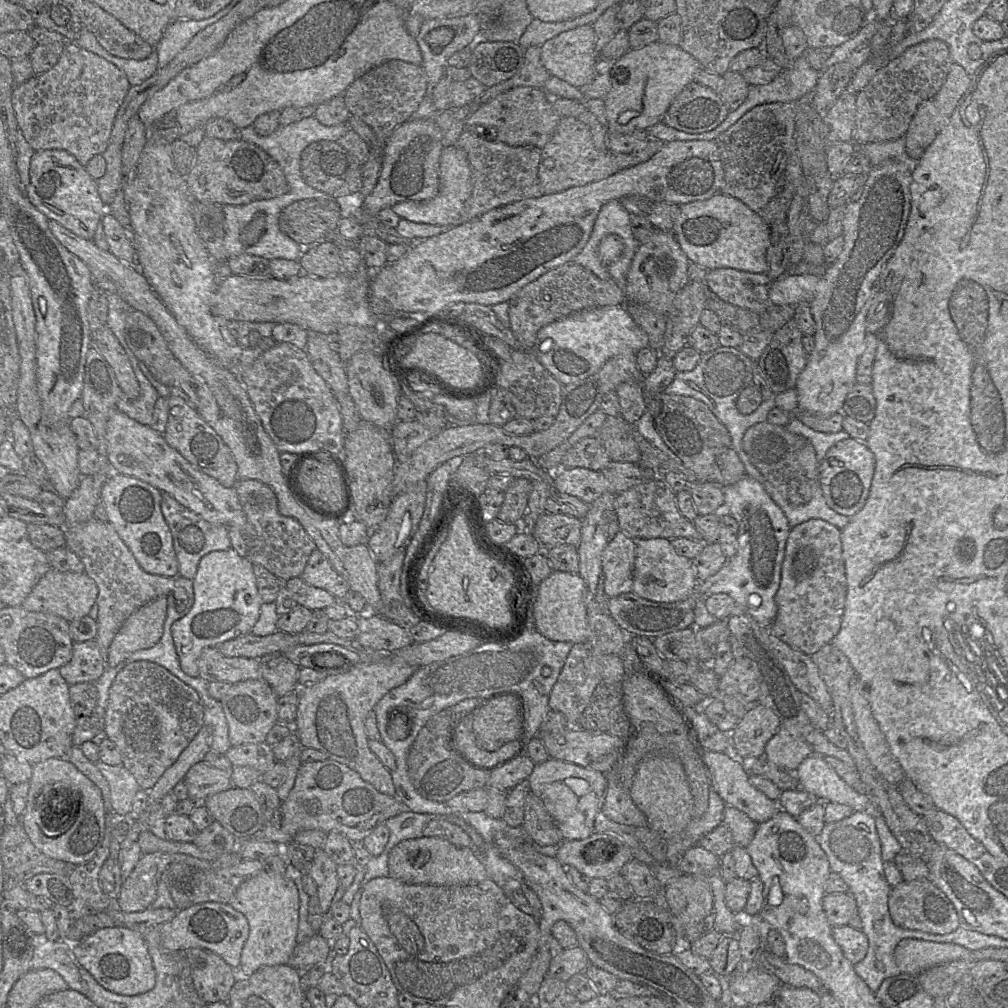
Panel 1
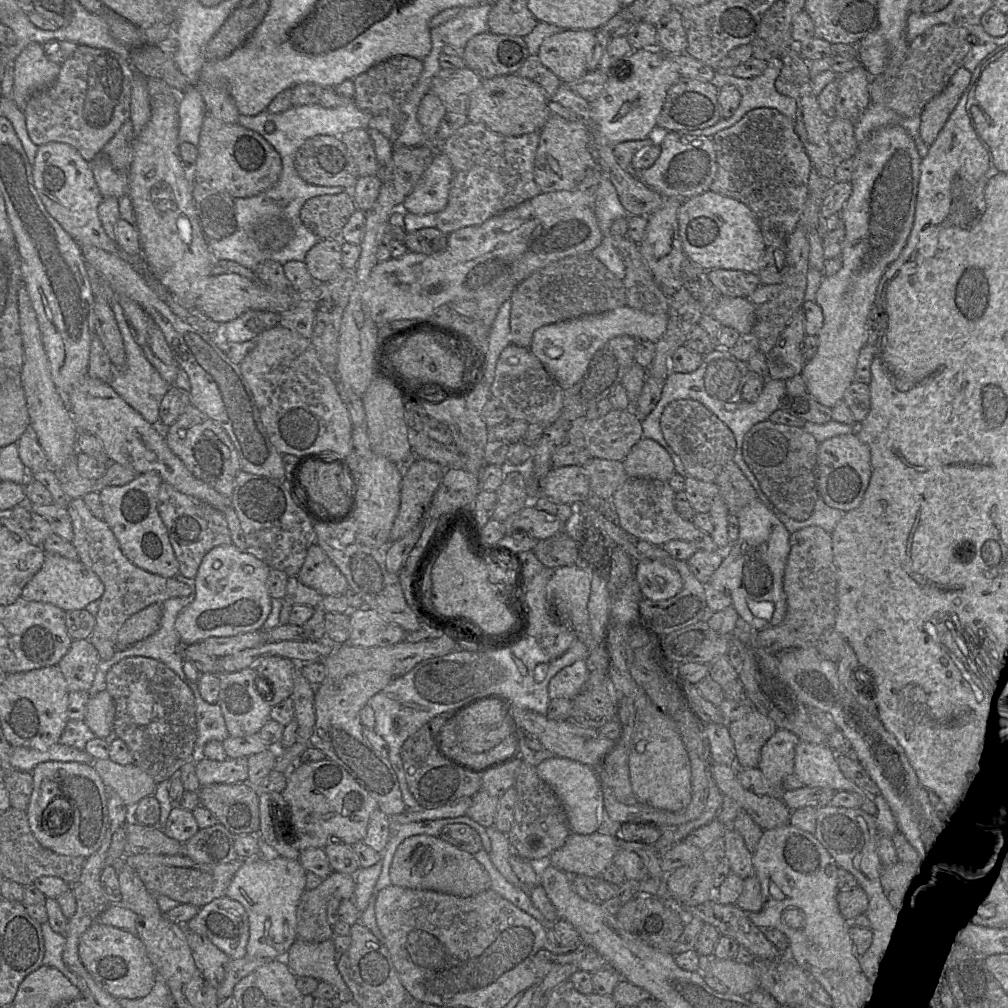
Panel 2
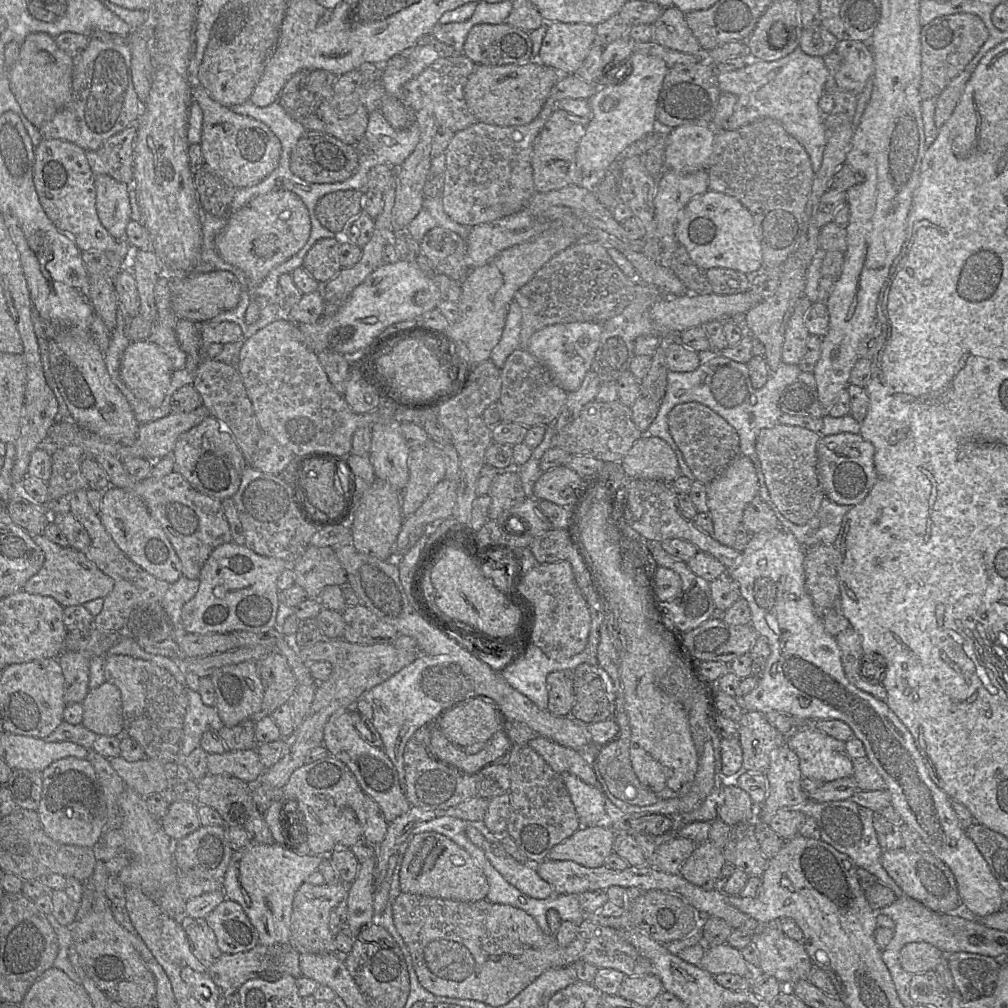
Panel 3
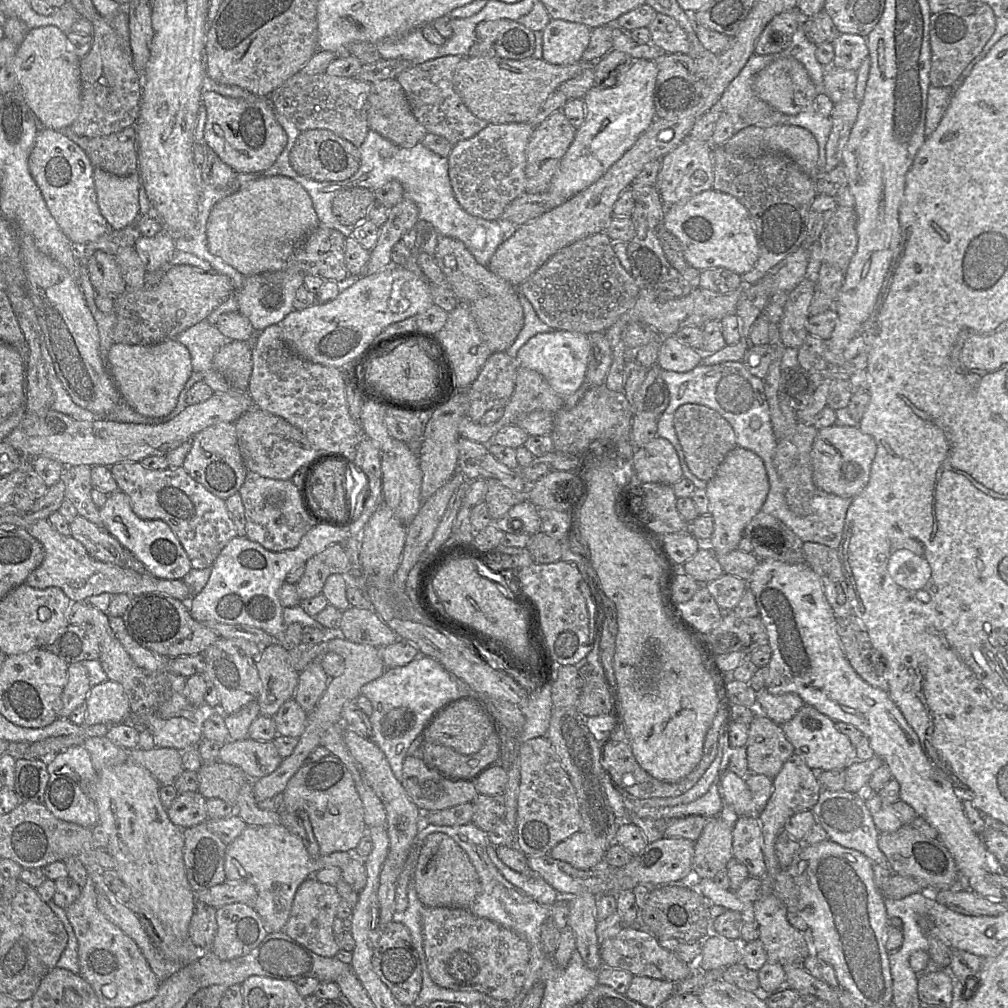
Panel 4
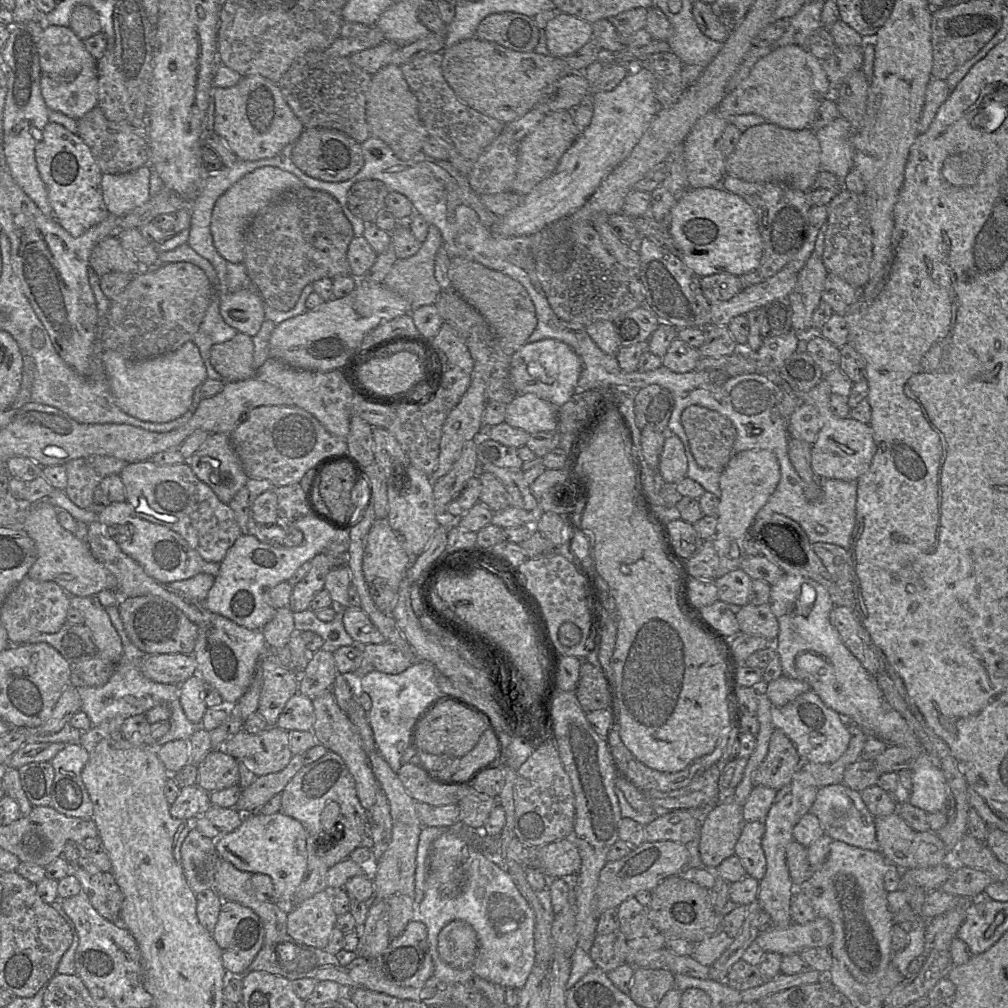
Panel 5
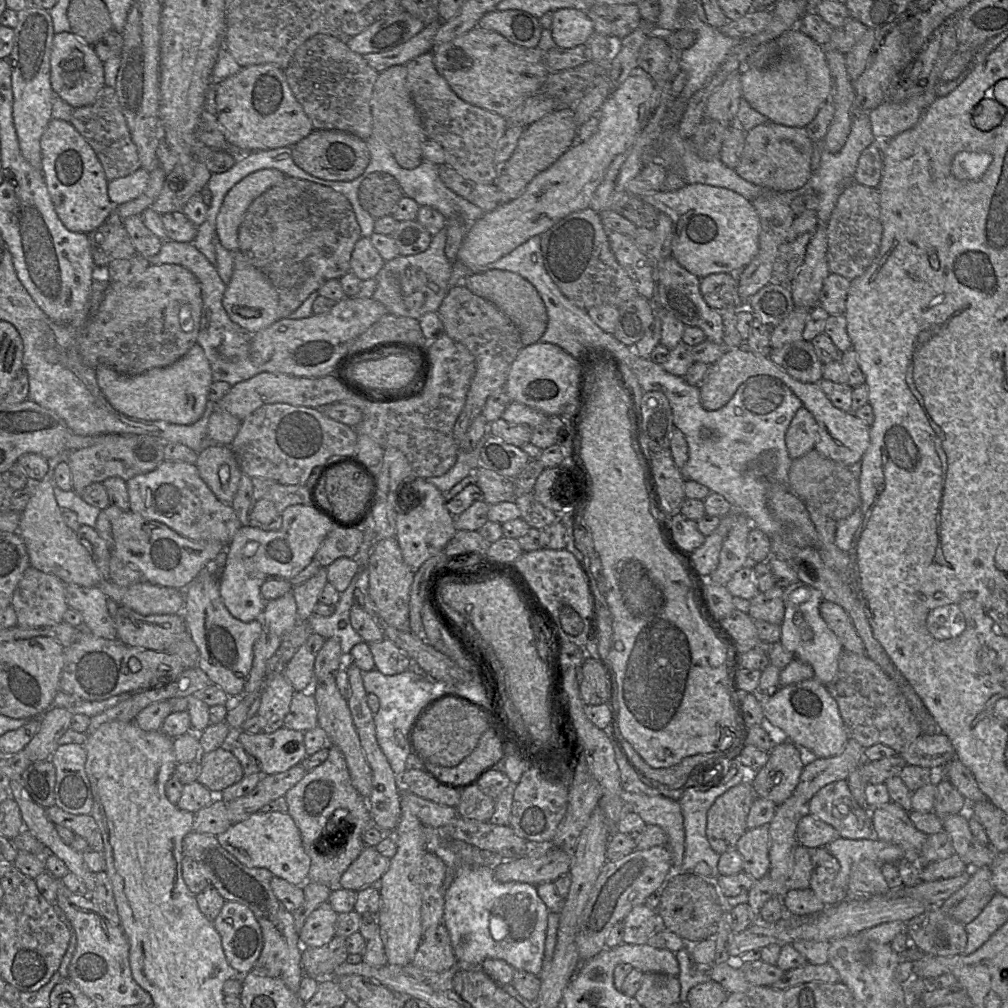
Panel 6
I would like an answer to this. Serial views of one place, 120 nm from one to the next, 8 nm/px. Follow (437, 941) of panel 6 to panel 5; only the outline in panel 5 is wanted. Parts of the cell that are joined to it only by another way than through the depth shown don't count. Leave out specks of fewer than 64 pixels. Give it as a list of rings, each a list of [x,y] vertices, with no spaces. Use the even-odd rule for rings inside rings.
[[[411,921],[401,935],[392,938],[379,956],[385,977],[400,987],[421,988],[433,977],[434,963],[427,941],[427,928]]]

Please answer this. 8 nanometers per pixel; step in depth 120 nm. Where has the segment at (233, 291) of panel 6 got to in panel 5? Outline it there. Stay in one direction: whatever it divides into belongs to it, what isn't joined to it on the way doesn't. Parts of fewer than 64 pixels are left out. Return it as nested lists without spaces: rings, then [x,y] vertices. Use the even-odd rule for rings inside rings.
[[[253,287],[228,291],[221,296],[220,314],[239,333],[254,337],[265,320],[264,301]]]

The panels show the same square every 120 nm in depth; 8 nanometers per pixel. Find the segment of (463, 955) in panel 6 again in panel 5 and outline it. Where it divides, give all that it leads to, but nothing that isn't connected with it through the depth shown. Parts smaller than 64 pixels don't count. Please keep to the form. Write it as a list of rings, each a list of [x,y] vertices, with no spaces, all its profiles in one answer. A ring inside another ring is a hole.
[[[453,825],[432,844],[432,854],[452,858],[462,868],[461,892],[455,897],[442,896],[427,876],[424,896],[417,908],[417,918],[427,928],[427,941],[434,963],[433,977],[441,982],[458,983],[475,975],[507,989],[522,989],[535,964],[535,913],[521,895],[506,869],[487,859],[480,851],[481,831]],[[453,920],[469,923],[477,933],[478,952],[471,968],[457,970],[446,964],[437,951],[440,930]]]

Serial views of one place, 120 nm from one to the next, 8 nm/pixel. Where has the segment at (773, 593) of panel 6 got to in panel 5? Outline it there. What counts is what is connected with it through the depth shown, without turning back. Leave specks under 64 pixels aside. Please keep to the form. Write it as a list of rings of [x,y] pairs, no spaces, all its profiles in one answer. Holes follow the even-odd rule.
[[[769,603],[755,606],[746,604],[736,613],[739,633],[758,635],[774,642],[779,634],[779,623]]]

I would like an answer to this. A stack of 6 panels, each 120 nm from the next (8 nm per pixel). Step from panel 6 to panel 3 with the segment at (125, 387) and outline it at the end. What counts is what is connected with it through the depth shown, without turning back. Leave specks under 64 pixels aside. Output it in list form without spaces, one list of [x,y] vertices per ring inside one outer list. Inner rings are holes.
[[[152,341],[130,342],[121,359],[121,377],[136,397],[159,407],[175,371],[165,351]]]

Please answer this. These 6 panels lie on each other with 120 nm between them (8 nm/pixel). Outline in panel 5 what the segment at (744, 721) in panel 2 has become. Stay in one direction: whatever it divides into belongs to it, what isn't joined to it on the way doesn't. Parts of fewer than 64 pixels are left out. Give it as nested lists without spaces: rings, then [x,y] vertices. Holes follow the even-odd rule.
[[[775,729],[765,759],[752,773],[753,786],[765,786],[778,791],[790,782],[802,763],[792,741],[781,730]]]

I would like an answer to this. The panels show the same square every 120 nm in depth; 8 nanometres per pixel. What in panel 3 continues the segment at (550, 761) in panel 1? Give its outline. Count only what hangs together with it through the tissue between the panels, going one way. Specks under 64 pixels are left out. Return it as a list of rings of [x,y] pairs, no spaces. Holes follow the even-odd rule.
[[[562,773],[561,776],[575,807],[581,827],[606,824],[605,799],[601,790],[586,784],[573,774]]]

